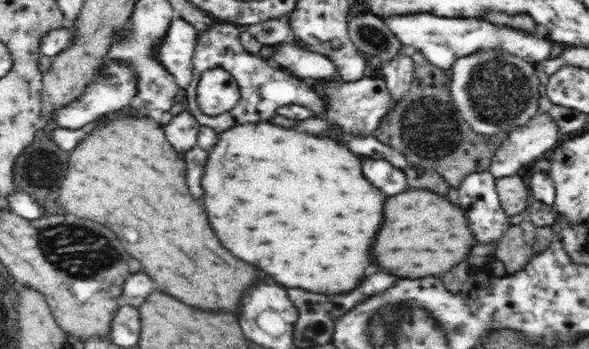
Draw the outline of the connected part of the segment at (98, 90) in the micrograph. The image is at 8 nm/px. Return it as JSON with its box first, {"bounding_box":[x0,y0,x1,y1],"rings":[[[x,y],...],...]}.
{"bounding_box":[52,60,136,128],"rings":[[[112,60],[111,63],[108,63],[107,70],[102,73],[103,76],[89,85],[78,99],[54,112],[52,119],[60,125],[60,128],[82,128],[85,124],[96,122],[98,118],[116,113],[117,110],[126,110],[126,107],[136,104],[136,75],[128,65],[122,65],[122,63],[117,63],[117,60]]]}

